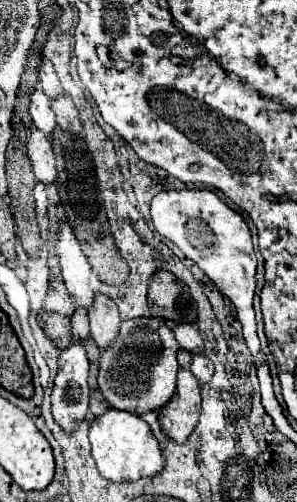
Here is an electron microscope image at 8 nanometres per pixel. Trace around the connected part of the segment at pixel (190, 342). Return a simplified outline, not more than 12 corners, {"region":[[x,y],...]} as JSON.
{"region":[[192,324],[172,328],[178,344],[192,354],[202,354],[204,342]]}

